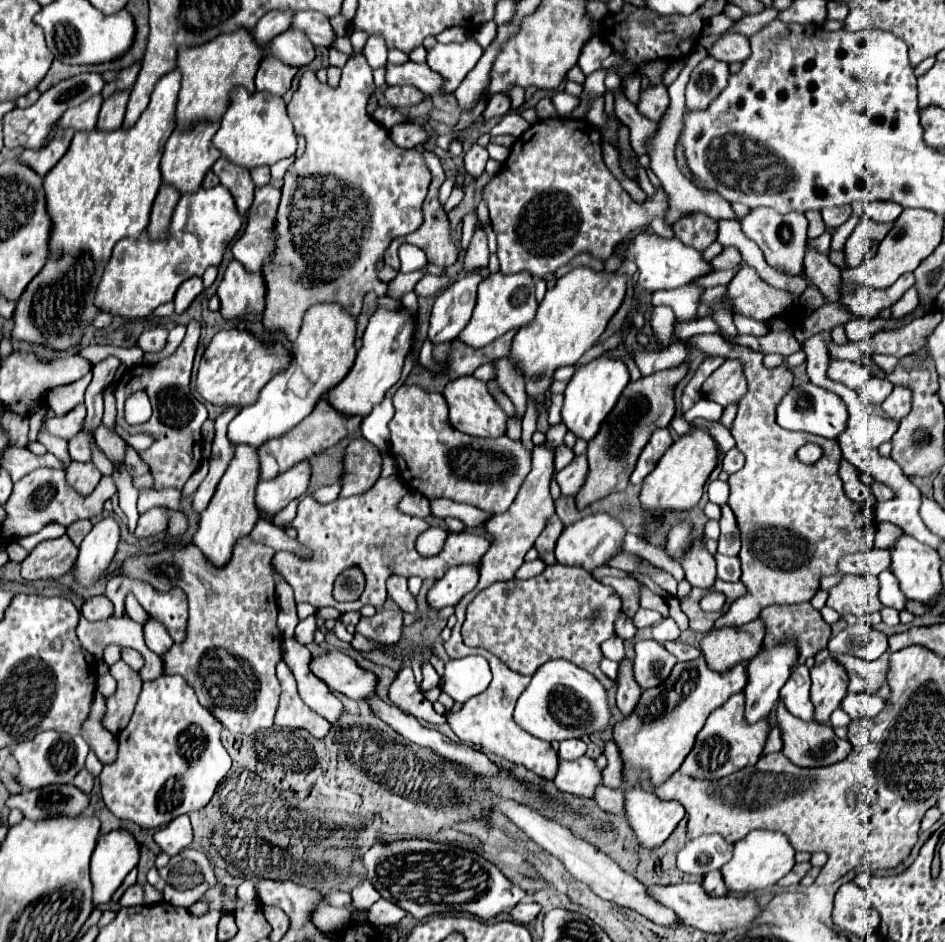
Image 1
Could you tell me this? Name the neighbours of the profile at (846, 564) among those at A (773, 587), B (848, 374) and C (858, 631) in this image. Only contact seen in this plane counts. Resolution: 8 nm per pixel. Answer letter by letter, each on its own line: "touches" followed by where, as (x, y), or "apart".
A: touches (851, 552)
B: apart
C: apart

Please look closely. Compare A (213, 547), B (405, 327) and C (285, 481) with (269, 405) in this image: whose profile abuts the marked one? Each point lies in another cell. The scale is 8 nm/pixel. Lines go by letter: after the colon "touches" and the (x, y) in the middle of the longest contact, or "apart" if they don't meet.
A: touches (246, 445)
B: touches (345, 375)
C: apart

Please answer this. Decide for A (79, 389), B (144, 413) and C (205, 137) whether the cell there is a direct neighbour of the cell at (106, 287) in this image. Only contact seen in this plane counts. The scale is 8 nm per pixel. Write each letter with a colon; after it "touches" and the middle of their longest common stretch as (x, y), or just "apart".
A: apart
B: apart
C: touches (191, 192)

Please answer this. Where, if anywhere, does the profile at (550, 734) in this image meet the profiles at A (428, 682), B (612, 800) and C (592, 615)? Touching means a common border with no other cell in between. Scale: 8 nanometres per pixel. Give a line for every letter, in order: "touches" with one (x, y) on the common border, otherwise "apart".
A: apart
B: apart
C: touches (576, 665)

